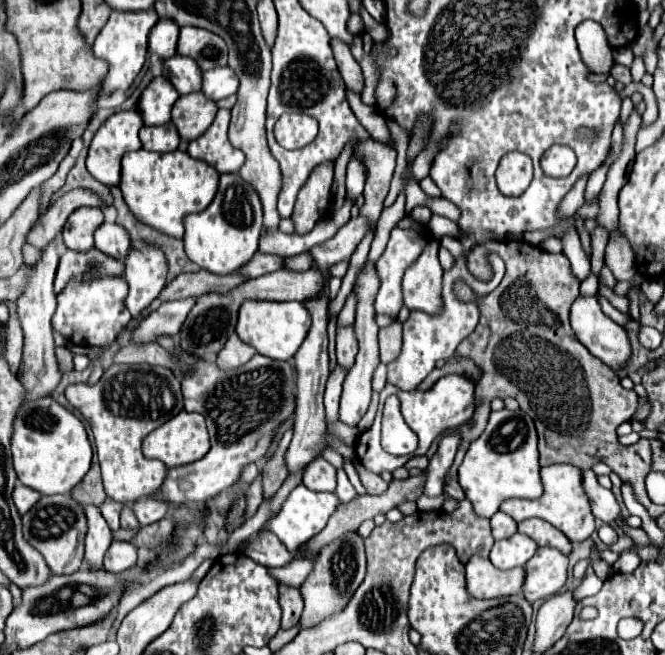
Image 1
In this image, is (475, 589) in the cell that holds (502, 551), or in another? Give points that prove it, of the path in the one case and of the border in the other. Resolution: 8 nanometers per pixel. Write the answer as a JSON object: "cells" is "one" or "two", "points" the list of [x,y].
{"cells":"two","points":[[489,558],[492,562],[492,565],[494,565],[494,567],[497,567],[498,569],[508,570],[513,569],[514,567],[525,568]]}

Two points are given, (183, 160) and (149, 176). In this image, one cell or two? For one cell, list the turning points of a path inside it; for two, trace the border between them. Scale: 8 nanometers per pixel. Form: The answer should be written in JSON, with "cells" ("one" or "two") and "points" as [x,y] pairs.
{"cells":"one","points":[[182,184],[159,198],[146,180]]}

